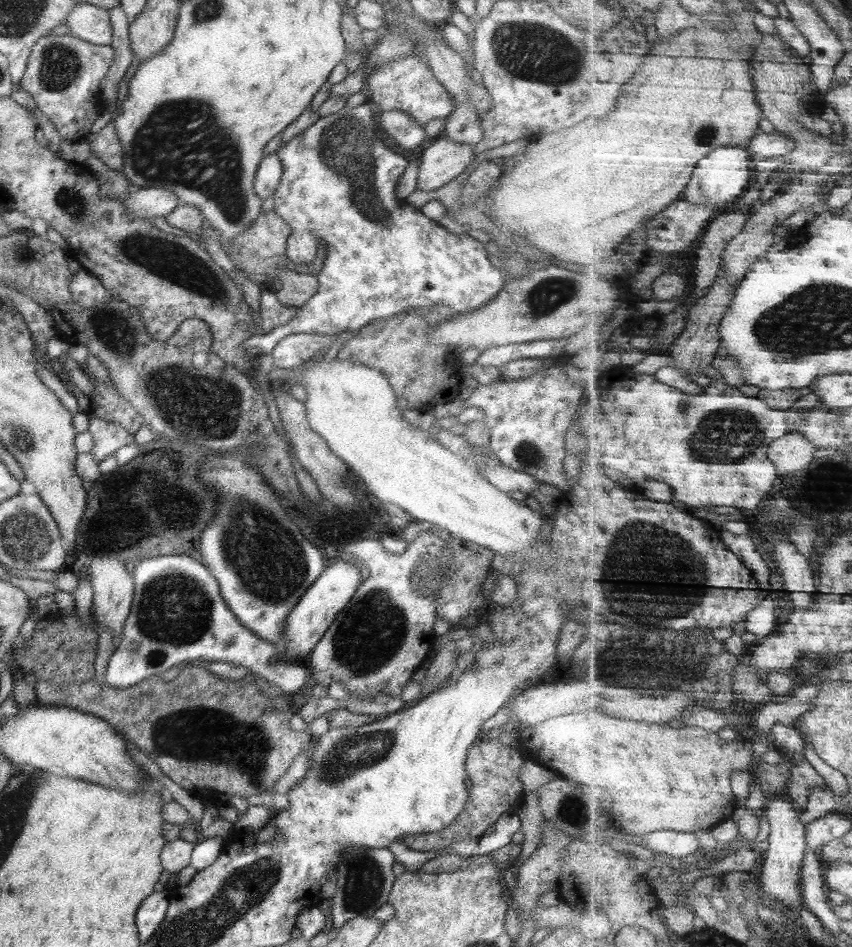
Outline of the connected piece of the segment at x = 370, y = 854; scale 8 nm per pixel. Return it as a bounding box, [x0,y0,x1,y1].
[329,848,395,929]

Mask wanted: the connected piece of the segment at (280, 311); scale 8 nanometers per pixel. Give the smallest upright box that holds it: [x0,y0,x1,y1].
[258,289,298,334]

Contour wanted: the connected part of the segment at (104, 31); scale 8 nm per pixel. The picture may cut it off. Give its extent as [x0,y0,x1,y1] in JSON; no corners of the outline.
[62,3,111,45]

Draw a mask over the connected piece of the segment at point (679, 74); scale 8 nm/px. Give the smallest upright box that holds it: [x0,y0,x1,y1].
[478,6,764,264]

